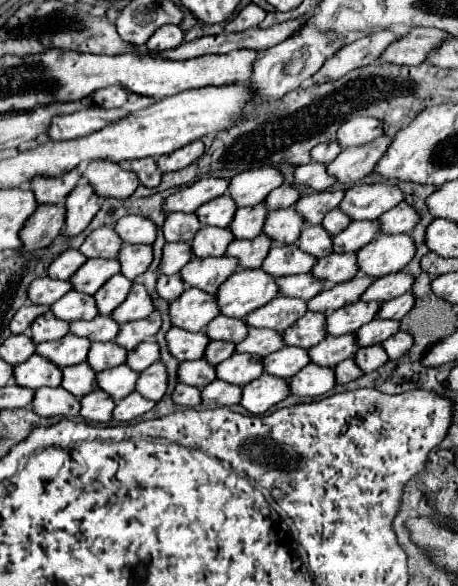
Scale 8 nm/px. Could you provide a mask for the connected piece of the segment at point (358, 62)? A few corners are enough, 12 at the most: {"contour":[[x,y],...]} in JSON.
{"contour":[[367,34],[327,58],[313,84],[373,64],[397,36]]}

